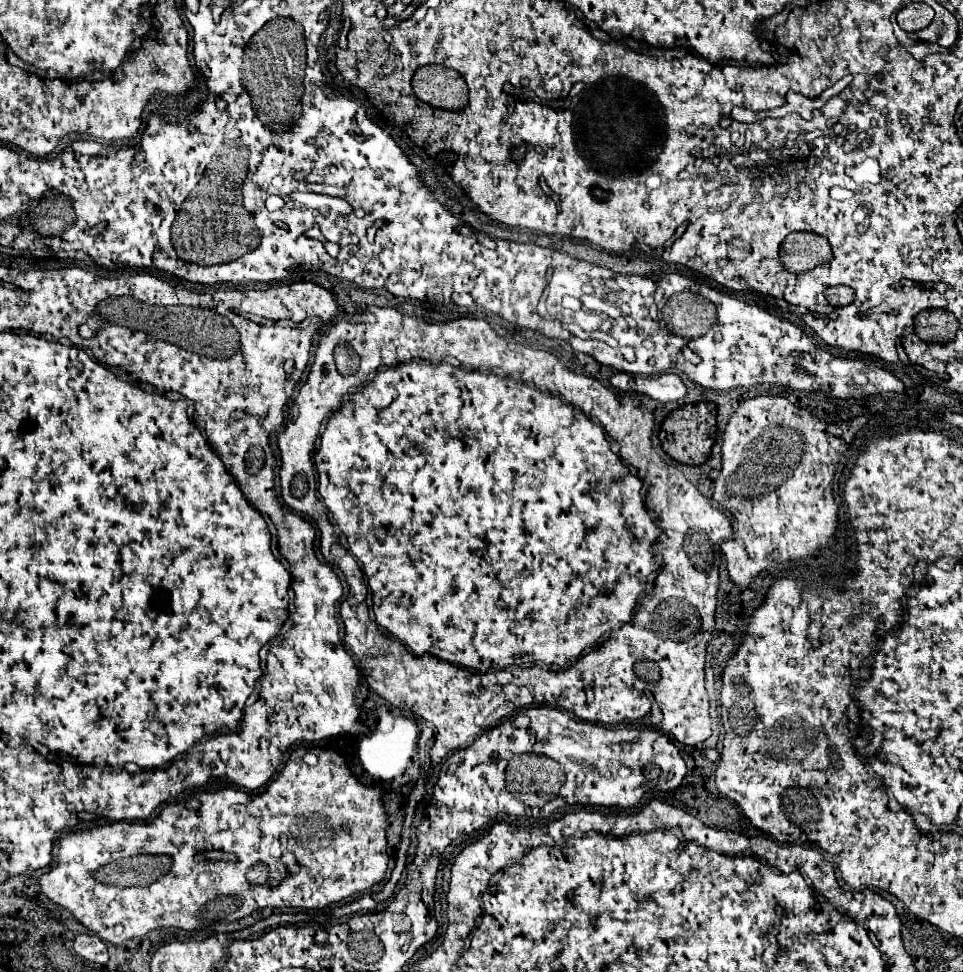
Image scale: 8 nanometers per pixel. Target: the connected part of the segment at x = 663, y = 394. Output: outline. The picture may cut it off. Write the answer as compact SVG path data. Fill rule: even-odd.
M618 372L612 375L610 382L620 390L636 390L658 402L676 402L686 396L686 386L678 374L630 376L630 374Z

